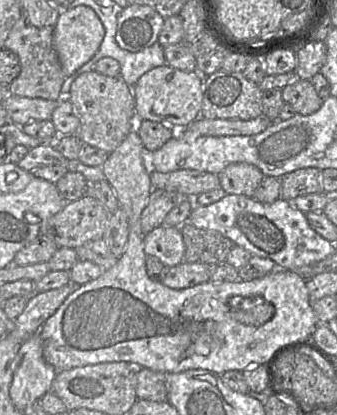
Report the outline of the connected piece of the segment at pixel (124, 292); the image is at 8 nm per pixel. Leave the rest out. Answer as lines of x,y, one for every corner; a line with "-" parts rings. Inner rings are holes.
135,116
133,130
129,133
127,138
113,152
108,155
108,158
101,166
106,180
115,191
116,197
119,202
119,207
126,212
128,217
129,236
124,253
121,255
115,265
106,269
98,278
86,284
76,286
74,291
65,299
65,301
60,305
56,312
45,321
41,330
39,331
40,337
43,341
43,355
45,360
57,371
72,369
76,367
83,367
87,365
94,365
98,363
123,361
134,365
136,368
149,368
151,370
160,371
165,374
179,373
193,369
209,370
215,372
216,374
222,374
229,370
243,371
249,366
263,365
263,363
270,357
273,351
280,345
292,341
301,341
311,338
318,323
320,322
318,321
317,316
311,306
309,291
306,286
306,279
296,271
276,268
267,275
250,281
208,281
185,289
169,288
165,286
161,281
153,280
148,276
146,271
147,255
144,251
143,232
141,229
141,214
148,203
154,186
151,176
152,171
150,170
147,160
147,153
151,152
147,151
143,146
142,140
137,132
137,116
-
246,297
262,297
263,300
267,300
274,307
274,314
265,324
261,326
247,325
240,323
235,318
233,318
233,307
240,308
241,306
247,305
248,303
242,302
242,300

